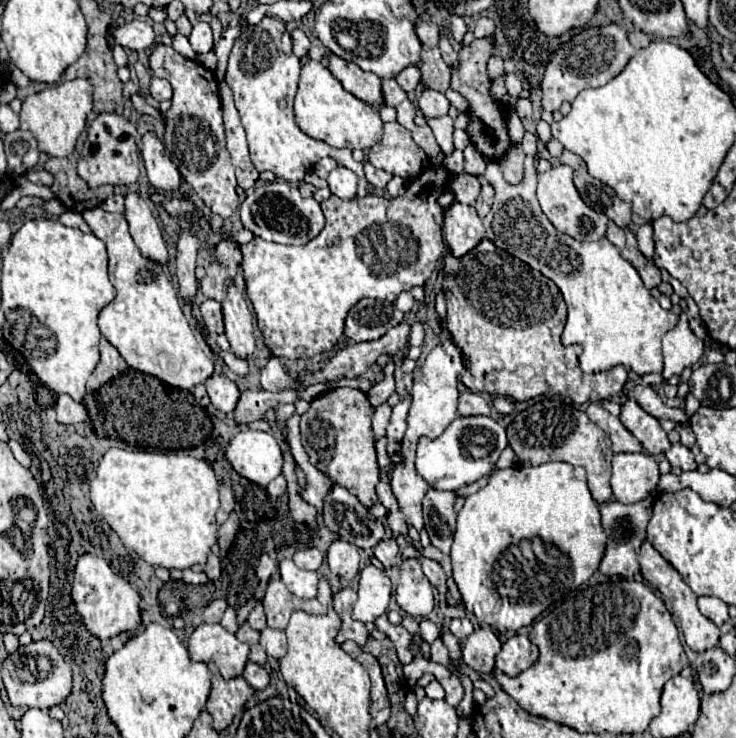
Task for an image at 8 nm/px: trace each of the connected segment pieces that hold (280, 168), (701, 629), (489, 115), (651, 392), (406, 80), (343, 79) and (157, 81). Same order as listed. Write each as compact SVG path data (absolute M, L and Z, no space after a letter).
M264 16L260 24L248 28L246 34L240 34L234 40L226 84L232 90L234 104L246 130L250 160L258 172L270 170L288 182L304 180L306 172L310 172L312 166L324 156L336 158L332 146L306 136L294 122L292 102L298 88L298 78L300 60L292 52L292 40L282 20Z
M642 542L640 546L640 552L638 552L638 562L640 562L640 570L642 570L642 576L658 590L662 592L666 598L672 600L672 606L674 606L674 612L676 616L680 618L680 628L684 632L684 640L686 644L694 650L694 652L704 652L704 650L710 650L718 644L718 638L720 638L720 628L710 622L706 616L700 614L698 606L696 606L696 596L694 592L690 592L690 586L682 580L682 576L678 576L678 572L674 570L674 566L670 562L666 562L658 550L654 550L654 546L650 542Z
M494 36L476 38L468 46L462 44L462 48L458 52L458 64L450 68L450 72L452 72L450 88L460 92L468 102L470 124L466 126L466 134L470 136L476 150L488 160L502 160L506 156L506 152L512 148L512 142L508 138L508 112L506 112L506 106L500 100L492 98L492 94L490 94L490 78L488 78L488 72L486 72L486 62L492 56L494 46L496 46Z
M638 384L632 390L630 398L636 400L650 416L654 416L658 420L670 419L675 423L687 423L689 421L689 417L684 410L666 406L662 402L662 398L656 394L656 390L652 386L648 386L648 384Z
M408 66L408 68L404 68L404 70L396 76L396 82L400 84L400 88L402 88L404 92L416 90L416 86L418 86L418 82L420 82L420 70L418 70L418 66Z
M332 52L326 54L328 58L328 70L340 84L354 94L356 98L380 108L382 106L382 90L380 90L380 78L372 72L364 72L354 62L348 62Z
M152 78L150 82L150 94L154 100L162 102L162 100L170 100L172 98L172 86L168 80L162 78Z

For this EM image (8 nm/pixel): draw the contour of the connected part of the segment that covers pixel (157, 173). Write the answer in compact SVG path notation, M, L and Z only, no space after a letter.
M146 132L142 136L142 160L150 178L150 184L164 192L172 194L180 188L180 174L174 162L166 156L166 148L162 140L154 132Z

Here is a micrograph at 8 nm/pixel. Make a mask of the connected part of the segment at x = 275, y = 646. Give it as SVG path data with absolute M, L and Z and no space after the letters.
M264 628L260 632L260 646L272 658L282 658L286 654L286 634L282 630Z

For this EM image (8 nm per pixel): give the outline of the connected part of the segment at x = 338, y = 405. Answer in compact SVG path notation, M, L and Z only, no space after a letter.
M334 388L328 394L314 398L310 410L300 416L302 446L308 452L310 462L332 482L342 484L352 494L356 494L366 508L378 502L376 484L380 482L374 436L370 428L372 414L374 410L362 390Z

